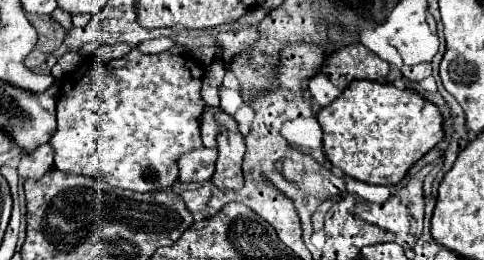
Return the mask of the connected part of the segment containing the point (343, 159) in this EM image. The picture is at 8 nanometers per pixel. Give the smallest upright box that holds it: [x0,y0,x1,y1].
[317,81,441,185]

